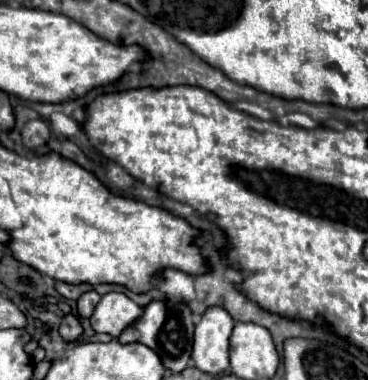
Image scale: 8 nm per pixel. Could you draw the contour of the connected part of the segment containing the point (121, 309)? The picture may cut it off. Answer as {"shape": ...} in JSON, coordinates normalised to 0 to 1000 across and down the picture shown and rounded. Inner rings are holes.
{"shape":[[[293,771],[261,803],[245,850],[261,876],[293,876],[304,887],[326,887],[326,876],[348,866],[359,845],[375,845],[380,824],[386,813],[337,771]]]}

